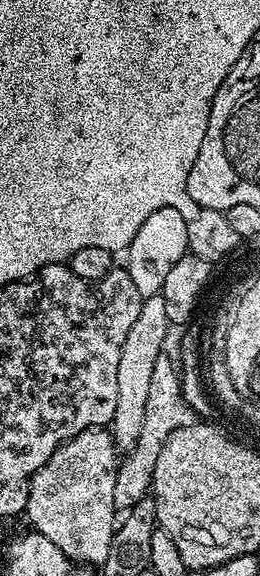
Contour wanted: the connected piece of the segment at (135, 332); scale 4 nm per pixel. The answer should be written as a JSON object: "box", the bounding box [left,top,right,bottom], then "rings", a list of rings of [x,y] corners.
{"box":[109,295,169,453],"rings":[[[163,295],[146,297],[141,306],[141,314],[137,314],[137,322],[133,322],[129,329],[129,338],[125,338],[125,346],[121,346],[121,363],[117,366],[117,410],[113,410],[109,431],[115,437],[115,446],[120,453],[130,452],[137,438],[141,438],[153,366],[157,358],[164,355],[163,343],[167,340],[167,328],[169,321],[165,314]]]}

